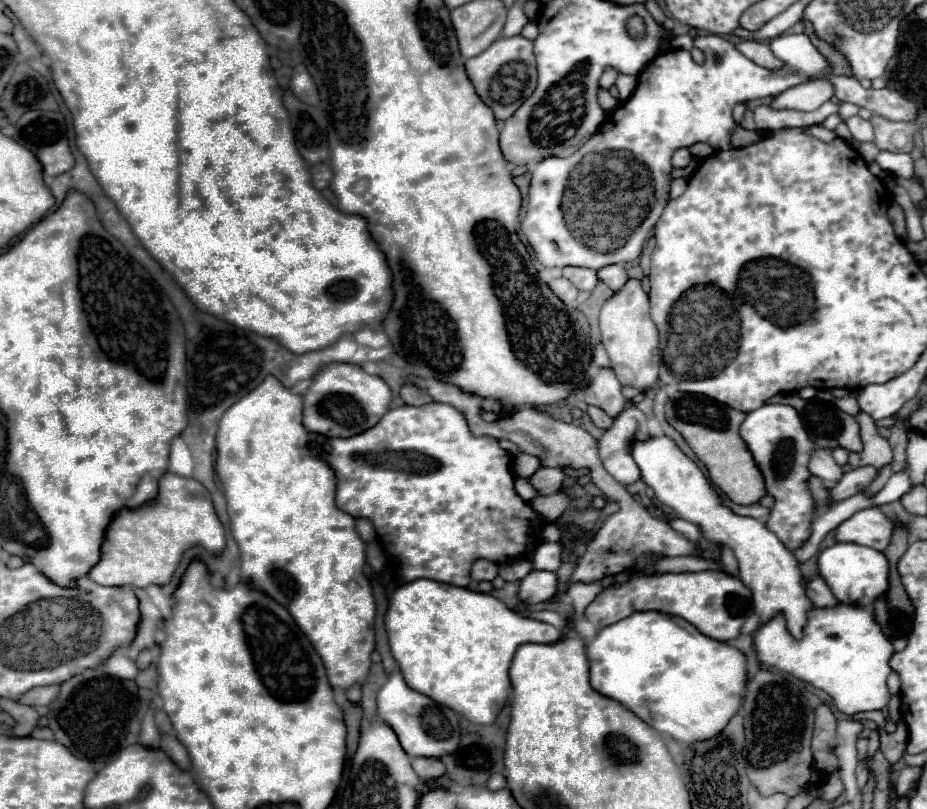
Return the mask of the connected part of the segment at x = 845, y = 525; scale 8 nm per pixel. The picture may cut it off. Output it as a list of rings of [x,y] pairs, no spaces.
[[[867,508],[841,522],[835,536],[839,542],[853,542],[883,552],[891,540],[891,532],[893,520],[889,520],[879,508]]]

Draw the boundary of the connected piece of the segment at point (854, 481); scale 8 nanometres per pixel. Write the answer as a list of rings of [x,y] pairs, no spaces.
[[[861,466],[861,468],[853,468],[853,470],[845,472],[841,482],[831,486],[831,500],[839,502],[857,492],[863,492],[865,488],[869,488],[869,484],[875,480],[875,476],[877,476],[877,468],[873,468],[873,466]]]

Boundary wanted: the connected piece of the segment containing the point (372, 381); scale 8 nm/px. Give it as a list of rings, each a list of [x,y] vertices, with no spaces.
[[[329,364],[315,372],[313,384],[303,396],[303,426],[327,438],[355,436],[375,426],[387,412],[389,402],[391,390],[379,376],[363,372],[357,364]]]

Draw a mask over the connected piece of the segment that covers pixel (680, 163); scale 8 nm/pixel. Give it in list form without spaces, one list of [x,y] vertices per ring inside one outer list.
[[[679,148],[673,154],[673,168],[685,168],[689,164],[691,164],[691,152],[689,152],[689,148]]]

